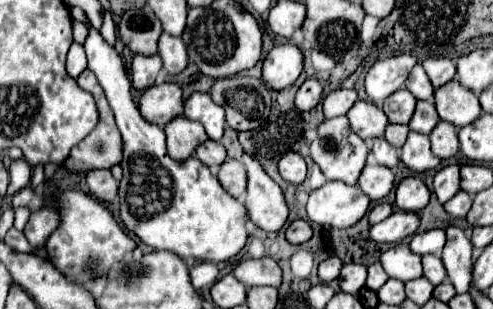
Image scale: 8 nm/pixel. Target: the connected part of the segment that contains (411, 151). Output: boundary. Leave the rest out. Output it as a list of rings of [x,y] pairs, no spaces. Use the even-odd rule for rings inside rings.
[[[409,132],[407,142],[401,148],[401,162],[413,172],[425,172],[441,164],[441,160],[433,156],[429,148],[429,136],[417,132]]]

